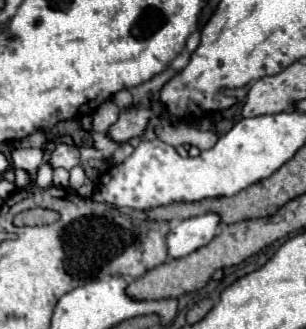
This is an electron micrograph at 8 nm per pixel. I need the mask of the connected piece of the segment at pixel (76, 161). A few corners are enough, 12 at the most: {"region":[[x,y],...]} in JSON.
{"region":[[58,143],[50,157],[52,167],[72,169],[80,165],[76,145]]}

